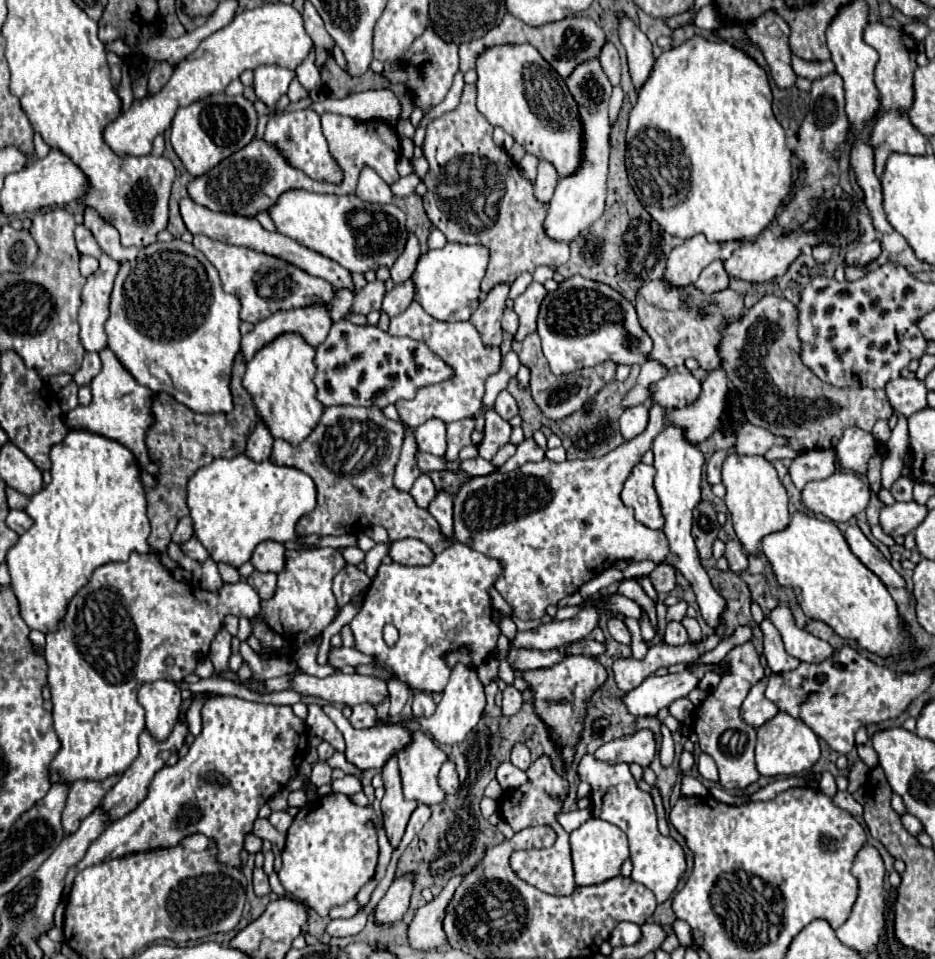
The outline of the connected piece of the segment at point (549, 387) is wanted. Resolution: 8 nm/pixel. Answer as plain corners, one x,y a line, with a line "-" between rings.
530,333
526,339
522,341
512,341
512,351
518,355
520,363
524,367
530,369
530,393
532,393
532,399
534,403
540,407
540,411
548,417
548,419
564,419
568,415
572,415
574,411
580,411
584,407
584,403
588,399
592,399
610,379
614,379
614,373
616,373
616,363
612,361
604,361
596,367
586,367
586,369
580,369
580,371
574,371
570,375
564,375
564,377
556,377
546,359
544,359
544,353
542,353
542,347
540,347
540,337
538,333

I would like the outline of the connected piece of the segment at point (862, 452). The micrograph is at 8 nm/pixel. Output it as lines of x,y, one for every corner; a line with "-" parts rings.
846,427
834,451
838,455
840,467
858,475
866,475
868,461
872,457
886,453
884,447
872,437
872,433
862,431
858,427

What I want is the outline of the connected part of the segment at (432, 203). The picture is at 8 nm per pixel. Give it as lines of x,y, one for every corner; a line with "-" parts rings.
464,85
460,105
454,111
444,113
442,117
430,121
426,125
426,139
424,139
424,157
430,165
424,177
424,183
428,187
424,195
426,215
430,223
446,235
450,243
466,243
466,245
476,243
492,251
486,275
482,279
482,291
486,293
500,283
512,283
524,271
532,273
538,265
556,269
562,263
566,263
570,257
570,247
566,243
556,243
544,235
542,221
546,217
548,205
540,203
534,197
534,185
520,175
510,155
492,141
492,131
494,127
476,109
476,85

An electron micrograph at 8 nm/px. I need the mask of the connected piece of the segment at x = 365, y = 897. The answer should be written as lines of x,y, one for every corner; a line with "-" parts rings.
372,879
372,881
368,881
368,883
358,891
358,895
356,895
356,903
358,903
360,909
364,909
364,907
368,905
368,901
370,901
370,893
374,891
374,887
376,887
376,881

